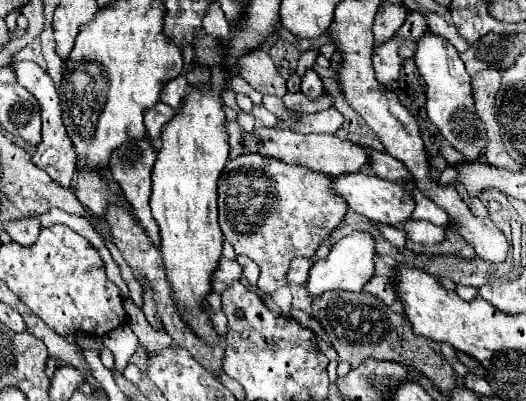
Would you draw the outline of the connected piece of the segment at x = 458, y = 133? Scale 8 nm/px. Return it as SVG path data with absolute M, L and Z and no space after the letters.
M426 32L420 40L416 40L414 62L420 76L426 82L426 110L430 120L438 126L440 134L466 158L476 160L482 156L486 140L484 140L484 124L480 122L474 110L474 98L470 88L470 76L464 68L464 62L456 48L442 36Z

